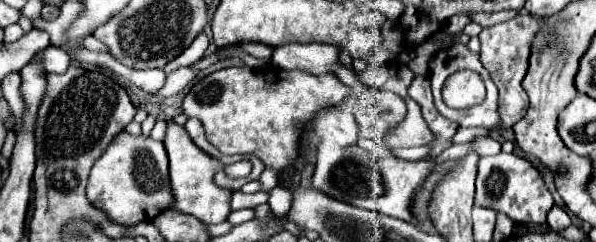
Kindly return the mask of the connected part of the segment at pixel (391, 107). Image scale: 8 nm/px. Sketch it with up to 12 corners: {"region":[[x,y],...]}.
{"region":[[351,68],[335,74],[353,90],[341,103],[360,128],[370,154],[389,126],[405,118],[395,94],[357,84]]}

